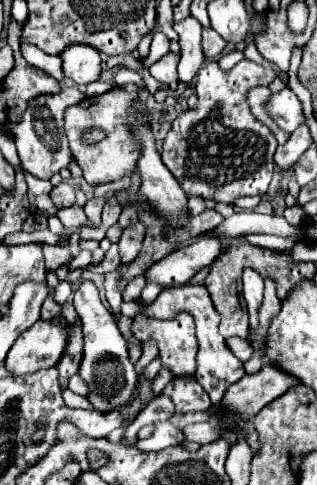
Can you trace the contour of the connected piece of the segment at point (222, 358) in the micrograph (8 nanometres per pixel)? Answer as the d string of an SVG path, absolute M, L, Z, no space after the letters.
M184 285L184 287L172 287L172 289L166 289L158 295L158 299L144 309L146 313L150 313L150 317L156 317L156 319L168 319L180 311L188 311L194 321L196 321L196 337L200 341L200 353L198 353L198 371L196 371L196 379L198 383L202 385L202 389L210 395L212 399L212 409L218 417L224 417L224 411L222 411L222 397L226 393L226 389L236 383L238 379L242 379L246 375L244 367L242 367L242 361L228 349L224 337L220 335L218 331L218 325L220 325L220 315L218 311L214 309L212 305L212 299L206 291L206 287L198 287L198 285Z

